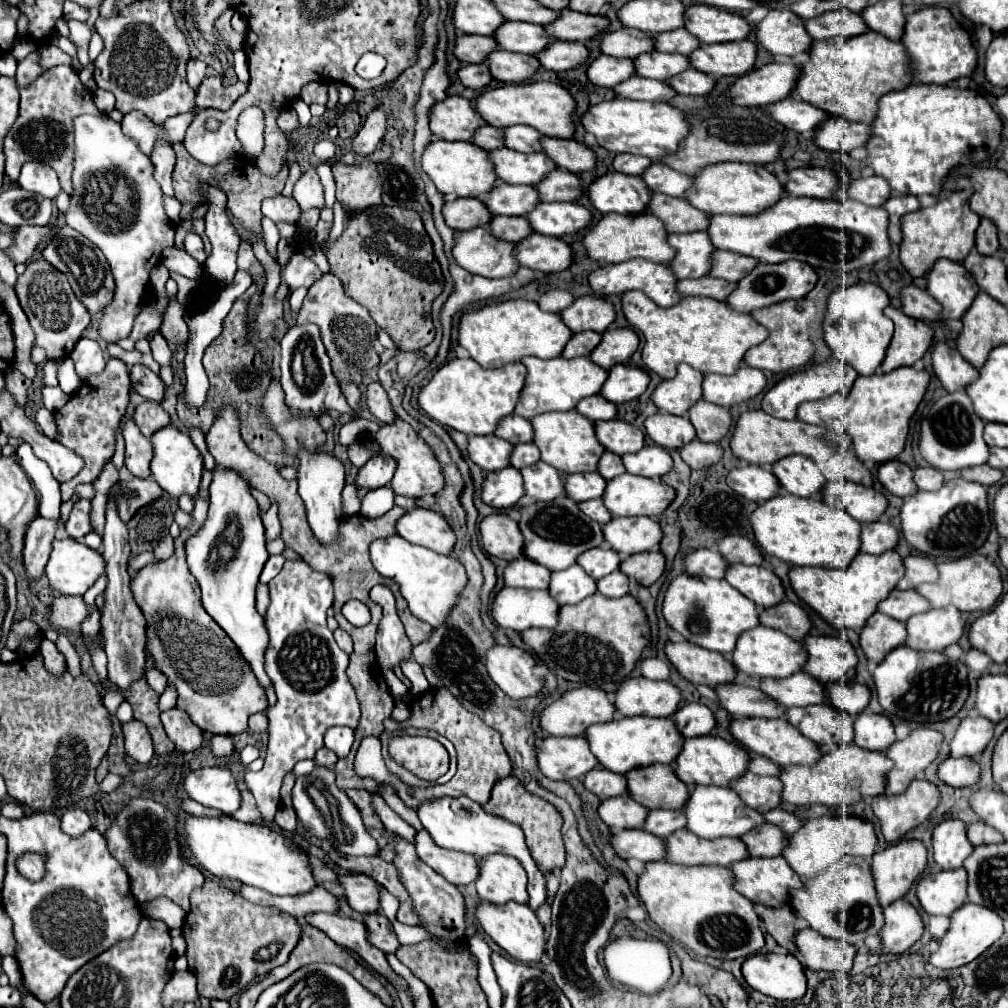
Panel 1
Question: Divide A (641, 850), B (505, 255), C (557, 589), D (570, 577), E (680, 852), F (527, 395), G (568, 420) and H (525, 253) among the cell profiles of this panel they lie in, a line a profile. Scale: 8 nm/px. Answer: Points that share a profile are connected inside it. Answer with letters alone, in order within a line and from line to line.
A
B
C D
E
F
G
H

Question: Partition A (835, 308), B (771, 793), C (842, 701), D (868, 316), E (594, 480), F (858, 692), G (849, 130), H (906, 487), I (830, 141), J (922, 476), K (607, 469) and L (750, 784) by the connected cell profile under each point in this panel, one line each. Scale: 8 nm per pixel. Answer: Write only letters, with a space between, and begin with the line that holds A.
A D
B L
C F
E
G I
H
J
K

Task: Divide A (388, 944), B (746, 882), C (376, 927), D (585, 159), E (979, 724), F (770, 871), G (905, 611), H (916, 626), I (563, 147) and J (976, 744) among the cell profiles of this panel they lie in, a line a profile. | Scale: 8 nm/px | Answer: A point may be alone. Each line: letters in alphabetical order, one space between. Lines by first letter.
A C
B F
D I
E J
G
H

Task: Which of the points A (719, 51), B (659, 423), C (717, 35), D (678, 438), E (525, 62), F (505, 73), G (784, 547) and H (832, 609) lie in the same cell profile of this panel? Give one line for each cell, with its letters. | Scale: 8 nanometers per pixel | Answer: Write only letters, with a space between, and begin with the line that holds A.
A
B D
C
E F
G
H

